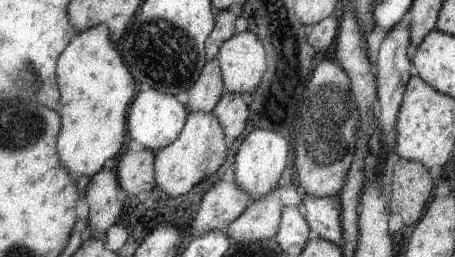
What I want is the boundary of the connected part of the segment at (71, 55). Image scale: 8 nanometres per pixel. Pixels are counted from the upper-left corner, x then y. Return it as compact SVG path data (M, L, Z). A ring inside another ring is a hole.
M104 24L77 33L75 40L60 54L57 80L61 106L57 112L62 116L62 130L58 137L58 155L70 175L91 178L109 158L119 155L125 146L129 110L138 96L135 79Z

